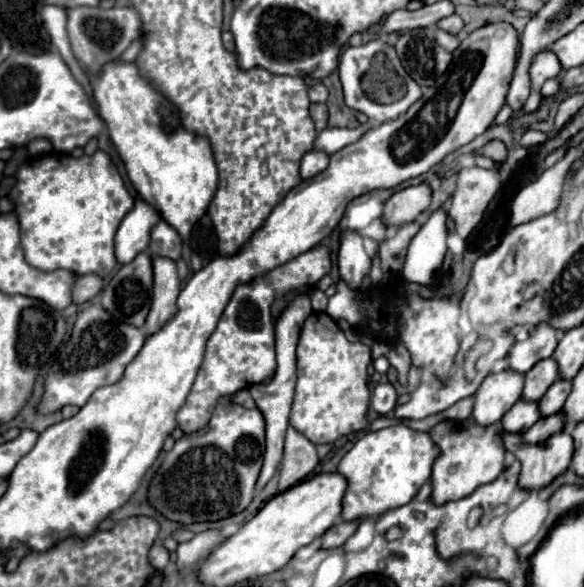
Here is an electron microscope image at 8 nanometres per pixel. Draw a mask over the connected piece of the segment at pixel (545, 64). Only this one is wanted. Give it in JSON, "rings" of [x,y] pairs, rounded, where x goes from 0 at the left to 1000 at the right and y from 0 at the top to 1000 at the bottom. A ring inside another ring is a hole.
{"rings":[[[925,87],[918,90],[918,97],[911,101],[911,111],[908,111],[908,141],[911,141],[911,158],[897,179],[897,189],[918,189],[921,179],[925,179],[925,152],[928,152],[928,141],[935,135],[945,135],[945,131],[955,131],[962,124],[962,114],[955,111],[955,97],[949,97],[949,90],[942,87]]]}

